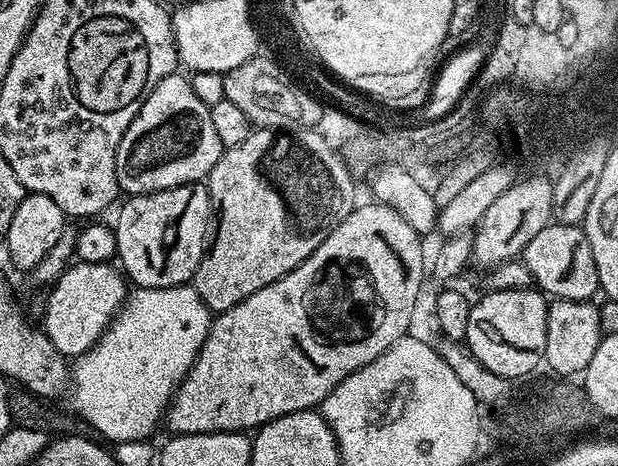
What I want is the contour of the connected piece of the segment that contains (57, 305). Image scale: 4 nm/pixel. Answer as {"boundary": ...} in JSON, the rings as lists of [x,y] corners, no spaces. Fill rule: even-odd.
{"boundary":[[[110,263],[71,264],[66,272],[53,282],[46,301],[46,338],[54,344],[67,359],[81,357],[87,353],[106,332],[118,310],[128,296],[127,282],[123,274]],[[123,281],[123,282],[122,282]],[[54,289],[54,290],[53,290]]]}

